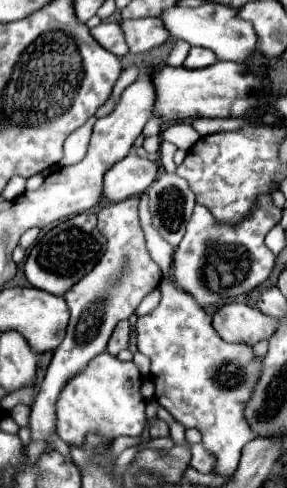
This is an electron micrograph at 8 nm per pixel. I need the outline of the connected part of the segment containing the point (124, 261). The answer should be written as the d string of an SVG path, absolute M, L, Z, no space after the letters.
M131 196L119 204L109 204L101 208L99 216L99 232L107 238L107 250L103 258L97 262L97 266L81 278L71 290L67 290L65 300L71 310L71 320L67 326L67 334L59 348L53 352L53 360L47 368L45 380L39 386L35 404L31 408L29 418L29 430L31 440L43 440L47 442L47 452L53 450L49 444L49 438L57 432L57 414L55 414L55 402L73 376L83 372L89 362L105 352L107 340L111 338L113 328L117 322L127 320L139 302L161 284L161 268L151 260L149 250L145 246L145 234L141 230L139 222L139 196Z

